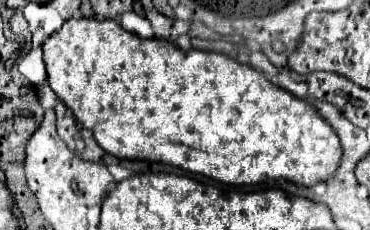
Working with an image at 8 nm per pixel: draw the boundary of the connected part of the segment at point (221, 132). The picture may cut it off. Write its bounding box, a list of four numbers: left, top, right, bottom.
[44,18,342,186]

